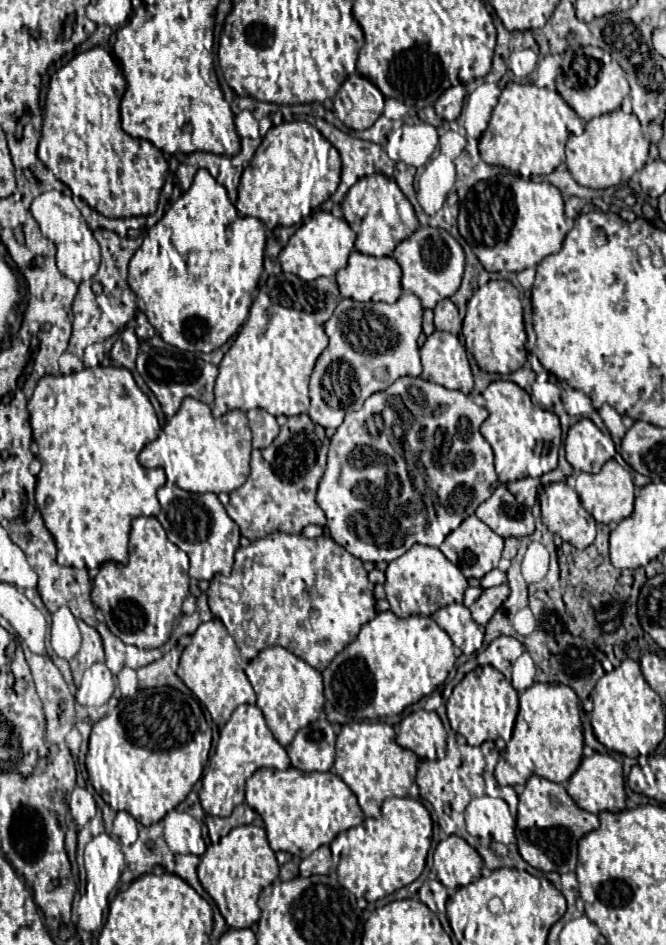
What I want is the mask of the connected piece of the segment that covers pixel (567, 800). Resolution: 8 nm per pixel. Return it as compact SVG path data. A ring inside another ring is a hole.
M530 776L526 782L526 790L520 794L518 802L518 820L516 820L516 842L520 856L532 866L542 872L574 872L576 868L576 846L578 840L596 830L598 816L592 812L582 810L576 802L568 796L562 784L550 782L542 776ZM552 798L558 798L562 806L554 808L550 804Z

